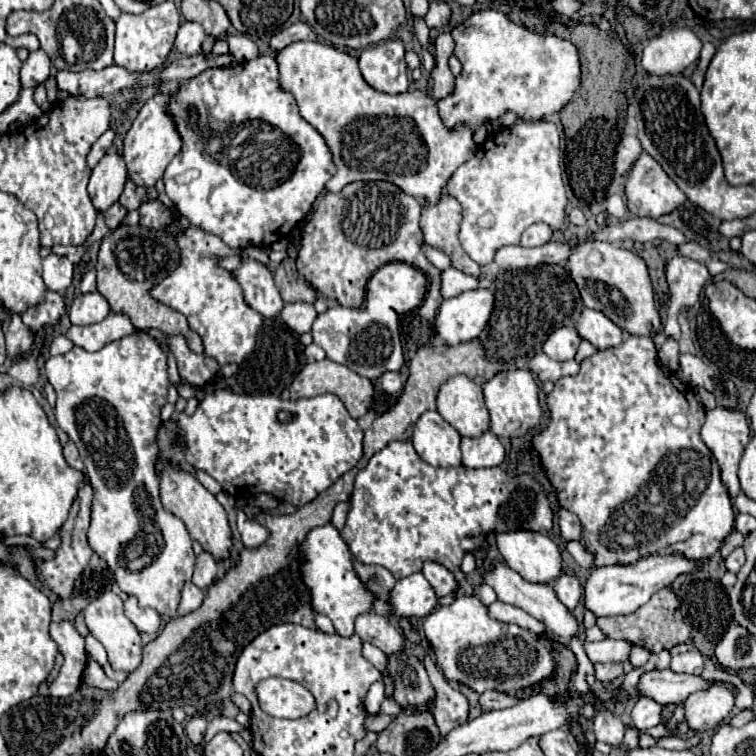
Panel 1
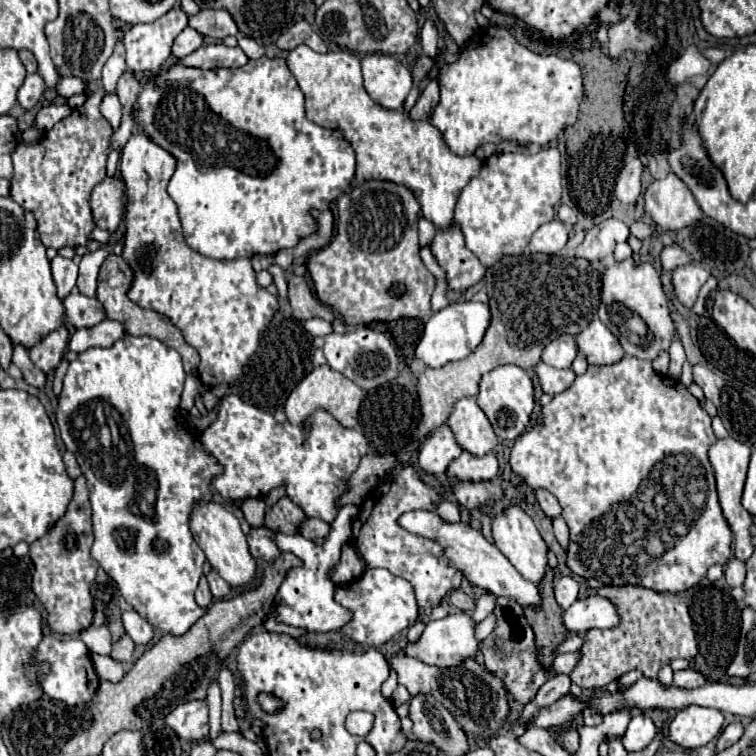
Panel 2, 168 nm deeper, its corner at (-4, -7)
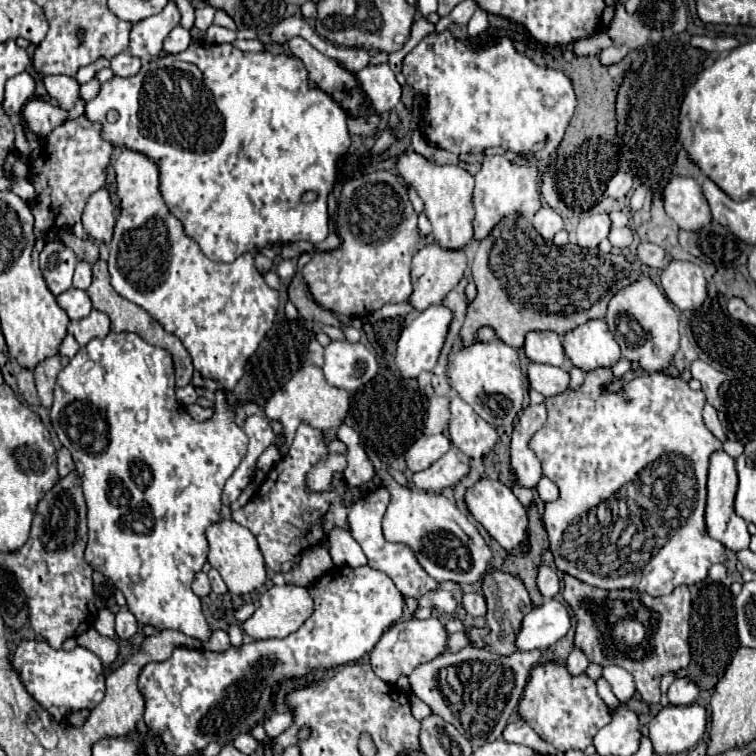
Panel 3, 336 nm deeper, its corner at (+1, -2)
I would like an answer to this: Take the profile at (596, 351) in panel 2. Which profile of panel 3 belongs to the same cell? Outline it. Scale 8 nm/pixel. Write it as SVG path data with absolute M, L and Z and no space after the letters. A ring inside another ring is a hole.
M589 320L573 328L565 334L563 346L569 360L585 372L599 366L609 368L621 356L619 344L615 342L615 338L611 338L605 320Z

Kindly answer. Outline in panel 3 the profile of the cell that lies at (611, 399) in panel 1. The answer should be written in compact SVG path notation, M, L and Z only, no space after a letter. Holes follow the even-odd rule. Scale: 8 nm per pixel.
M595 368L591 372L585 372L585 380L579 388L567 388L565 392L545 400L549 418L547 418L545 426L531 436L529 448L539 458L543 476L547 476L549 480L553 480L557 484L559 498L551 504L545 504L543 524L547 528L547 536L549 536L551 552L555 556L555 564L561 572L567 572L567 574L579 578L581 582L587 582L587 584L593 584L593 586L599 586L605 590L629 588L629 590L647 592L651 596L665 596L665 594L671 594L681 584L691 586L695 582L705 580L711 564L725 562L725 546L721 542L713 540L705 528L707 466L709 466L709 456L721 448L721 442L711 434L711 430L705 426L705 422L701 418L705 394L691 390L685 380L673 378L673 376L663 374L663 372L645 372L645 374L635 376L629 382L625 382L621 390L613 392L613 390L609 390L609 386L615 382L617 382L617 378L611 374L609 368ZM651 504L657 504L657 510L671 510L671 518L665 516L665 520L663 520L663 516L655 516L655 506L651 506Z

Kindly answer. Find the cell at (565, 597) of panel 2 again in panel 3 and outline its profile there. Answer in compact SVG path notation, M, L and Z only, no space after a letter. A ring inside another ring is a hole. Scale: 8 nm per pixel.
M541 566L539 574L537 574L537 588L543 594L543 598L553 598L555 594L561 592L561 578L555 570L551 570L549 566Z

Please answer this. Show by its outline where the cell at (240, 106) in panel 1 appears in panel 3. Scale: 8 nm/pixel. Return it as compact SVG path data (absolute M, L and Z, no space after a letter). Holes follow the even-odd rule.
M191 44L185 52L165 54L157 60L145 62L139 74L131 78L113 78L105 82L99 96L87 102L85 116L91 122L99 122L103 126L103 138L107 138L111 144L139 150L151 160L157 160L161 170L161 194L167 202L169 212L181 220L185 234L199 244L201 252L207 258L215 262L233 262L245 252L257 254L263 246L283 246L301 240L321 242L327 238L327 196L333 190L337 178L337 162L347 154L351 146L351 136L347 130L347 114L331 96L309 84L307 70L299 58L289 54L273 56L271 52L241 52L231 44ZM307 190L317 192L317 200L311 204L301 204L301 196Z

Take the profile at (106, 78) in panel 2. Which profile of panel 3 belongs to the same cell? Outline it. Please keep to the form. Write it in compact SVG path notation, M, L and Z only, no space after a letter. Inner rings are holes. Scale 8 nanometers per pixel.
M93 78L91 82L87 82L87 84L83 84L81 86L81 90L79 90L79 94L81 94L81 98L83 100L93 100L97 94L99 94L99 88L101 88L101 82L97 80L97 78Z

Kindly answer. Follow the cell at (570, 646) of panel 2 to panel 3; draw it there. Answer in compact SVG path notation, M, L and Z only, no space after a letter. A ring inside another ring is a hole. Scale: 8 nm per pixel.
M465 646L459 652L441 654L439 658L417 666L409 674L409 686L417 698L421 698L445 722L453 724L477 748L501 736L521 698L531 666L543 654L545 650L531 650L515 652L513 656L505 658L483 648Z

